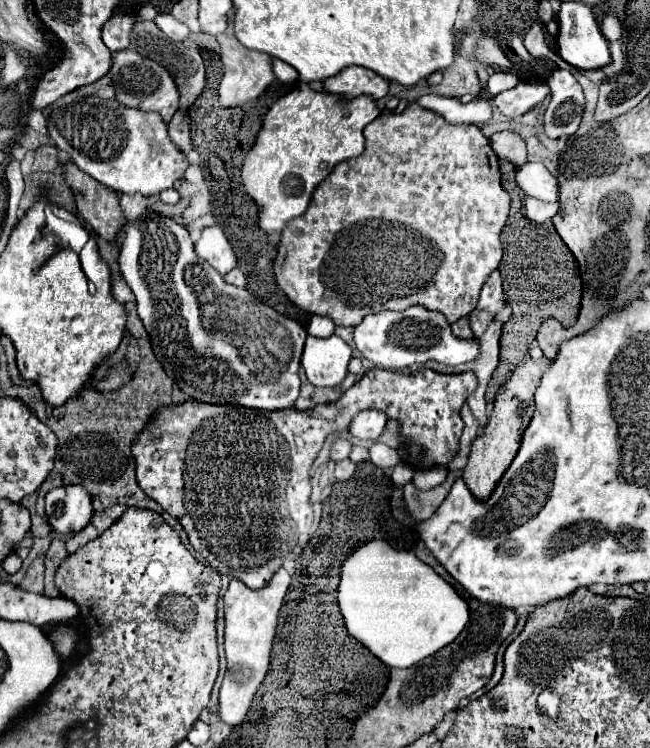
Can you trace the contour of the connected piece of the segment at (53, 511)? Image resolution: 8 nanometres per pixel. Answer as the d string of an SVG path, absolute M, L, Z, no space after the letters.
M81 485L57 487L45 497L45 515L55 533L79 533L93 517L91 497Z

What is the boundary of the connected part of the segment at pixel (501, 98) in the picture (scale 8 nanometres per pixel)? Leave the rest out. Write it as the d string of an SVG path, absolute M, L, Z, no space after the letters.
M519 83L513 89L507 89L499 93L493 101L495 107L505 117L521 117L529 109L533 109L537 103L541 103L549 95L549 87L545 83Z

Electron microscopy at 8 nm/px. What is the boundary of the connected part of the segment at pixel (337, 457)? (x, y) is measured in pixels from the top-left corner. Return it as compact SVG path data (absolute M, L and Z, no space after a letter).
M339 437L339 439L333 441L329 457L331 457L331 461L341 461L341 459L347 459L349 457L349 451L351 451L351 443L347 439Z

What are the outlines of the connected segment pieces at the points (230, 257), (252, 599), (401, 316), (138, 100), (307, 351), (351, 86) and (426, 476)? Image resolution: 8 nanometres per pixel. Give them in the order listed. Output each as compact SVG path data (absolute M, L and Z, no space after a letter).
M217 225L203 229L201 239L195 243L195 251L201 259L205 259L221 275L227 275L237 265L237 257L233 253L227 237L223 235L221 227L217 227Z
M279 569L265 589L249 589L239 579L231 579L229 589L223 595L225 603L225 655L227 655L227 673L219 691L219 717L227 725L239 725L253 701L257 687L261 685L271 659L271 645L277 631L279 609L283 605L285 593L289 589L289 573Z
M409 307L407 311L381 311L377 315L367 315L361 325L355 327L355 345L361 355L383 369L405 369L411 365L423 365L431 359L445 365L461 365L477 359L479 343L477 339L457 339L451 333L451 325L443 315L427 311L425 307Z
M133 49L113 53L111 79L113 79L113 87L117 89L117 93L115 93L117 101L127 107L139 107L143 111L157 111L165 119L165 123L169 123L171 117L175 115L175 111L179 109L179 91L177 91L171 75L161 65L157 65L151 59L141 57Z
M337 335L327 339L307 337L301 365L307 373L309 383L315 387L337 387L347 375L351 359L351 347Z
M351 66L343 69L341 75L325 81L325 89L343 99L355 99L359 95L371 95L373 99L381 99L389 93L389 81L373 75L373 71Z
M433 467L433 469L425 469L425 471L415 471L413 475L413 485L421 491L429 491L437 485L441 485L447 477L447 467Z

